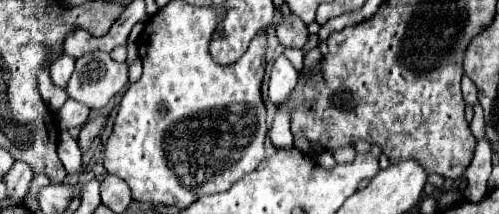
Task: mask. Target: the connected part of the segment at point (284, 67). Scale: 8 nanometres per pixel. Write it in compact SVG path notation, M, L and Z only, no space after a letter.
M285 55L277 57L271 69L271 79L269 79L269 101L275 105L283 103L289 97L289 93L295 89L297 77L299 73L291 67L289 59Z

